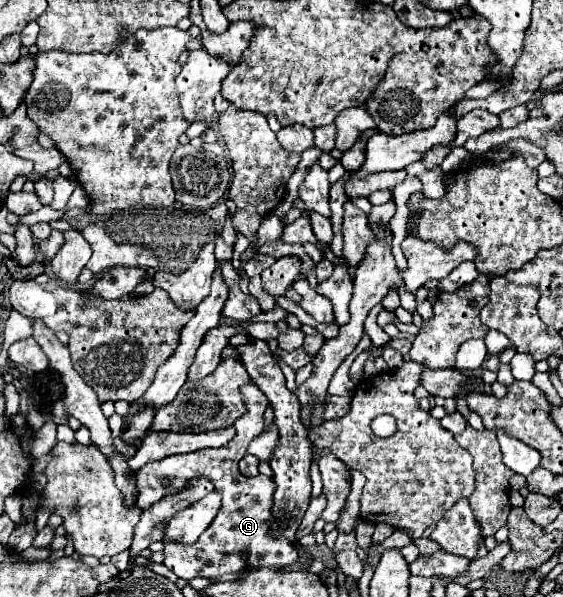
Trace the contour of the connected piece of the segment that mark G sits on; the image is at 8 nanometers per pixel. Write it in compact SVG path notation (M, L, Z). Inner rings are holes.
M248 384L244 388L244 402L248 412L236 420L236 436L218 450L200 450L190 452L184 456L168 456L156 464L146 464L136 472L136 486L138 486L138 506L142 510L150 508L154 502L158 502L166 494L180 492L186 482L194 476L206 476L212 480L214 488L222 494L222 508L218 510L216 518L208 526L208 530L200 536L200 540L188 548L182 544L164 544L164 566L172 570L182 580L192 580L196 576L214 578L230 572L240 572L242 568L262 568L262 566L288 566L298 558L296 548L284 540L270 536L272 526L272 492L274 484L268 476L254 476L244 478L238 470L238 462L246 454L246 448L254 436L258 436L264 430L262 414L268 406L266 396L256 388L256 384ZM242 552L248 552L242 556Z

